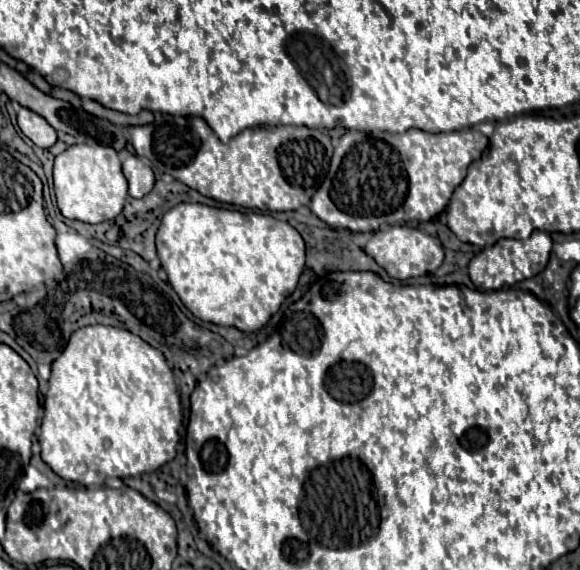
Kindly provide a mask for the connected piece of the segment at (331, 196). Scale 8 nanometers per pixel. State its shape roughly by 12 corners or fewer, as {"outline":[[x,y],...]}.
{"outline":[[477,130],[337,144],[311,212],[377,230],[441,214],[487,148]]}

